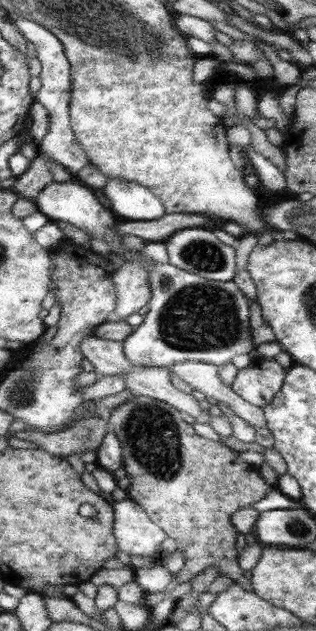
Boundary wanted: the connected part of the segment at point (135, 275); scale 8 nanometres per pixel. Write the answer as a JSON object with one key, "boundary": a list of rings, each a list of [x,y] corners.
{"boundary":[[[125,262],[112,280],[118,291],[118,308],[111,321],[126,321],[129,315],[138,314],[141,307],[149,305],[153,297],[152,275],[144,263]]]}

